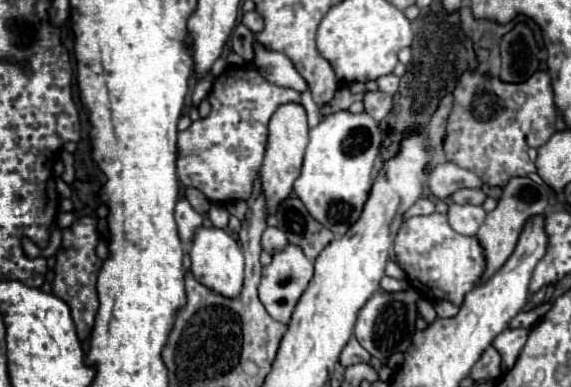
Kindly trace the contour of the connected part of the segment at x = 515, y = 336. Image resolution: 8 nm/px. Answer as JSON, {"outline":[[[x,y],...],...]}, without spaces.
{"outline":[[[504,329],[496,339],[494,339],[494,347],[500,351],[502,355],[502,371],[512,369],[512,365],[516,365],[516,357],[520,355],[520,349],[524,349],[526,341],[528,341],[528,329]]]}

